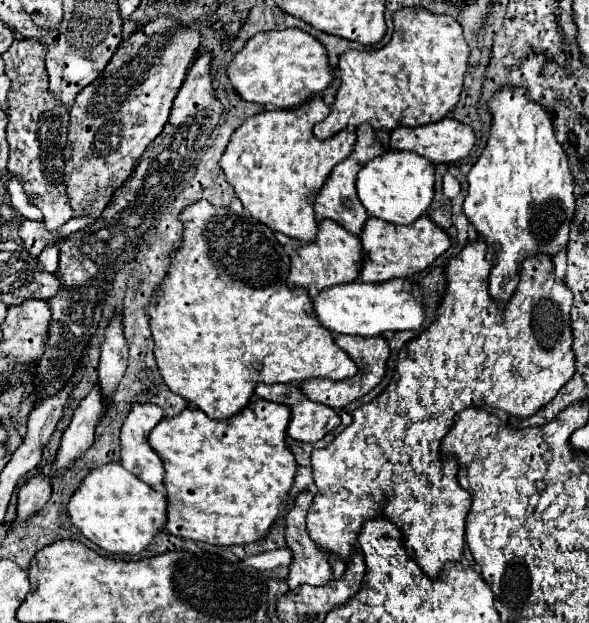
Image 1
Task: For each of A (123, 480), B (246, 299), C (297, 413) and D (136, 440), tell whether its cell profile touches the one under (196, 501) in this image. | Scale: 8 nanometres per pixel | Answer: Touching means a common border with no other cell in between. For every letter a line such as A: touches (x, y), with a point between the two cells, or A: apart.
A: touches (166, 510)
B: touches (227, 417)
C: touches (281, 404)
D: touches (155, 451)

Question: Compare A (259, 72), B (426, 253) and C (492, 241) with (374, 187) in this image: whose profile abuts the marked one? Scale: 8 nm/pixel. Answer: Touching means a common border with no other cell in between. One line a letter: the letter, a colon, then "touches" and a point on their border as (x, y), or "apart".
A: apart
B: touches (397, 223)
C: apart

